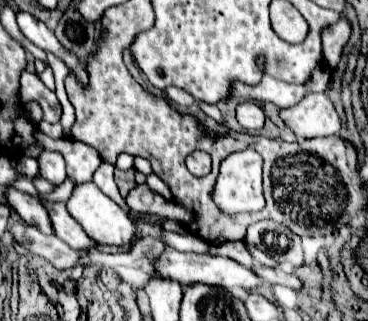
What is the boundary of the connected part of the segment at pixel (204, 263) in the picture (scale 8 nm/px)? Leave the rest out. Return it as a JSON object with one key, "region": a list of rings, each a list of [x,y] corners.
{"region":[[[166,246],[164,254],[158,258],[156,262],[158,266],[158,274],[162,278],[170,278],[170,280],[176,280],[180,282],[182,286],[188,286],[188,284],[194,284],[194,282],[202,282],[202,284],[212,284],[212,286],[222,286],[222,288],[234,288],[234,286],[240,286],[240,288],[258,288],[262,284],[260,276],[256,276],[250,268],[242,266],[240,262],[232,260],[232,258],[224,258],[224,256],[212,256],[212,254],[192,254],[192,252],[178,252],[170,246]]]}

